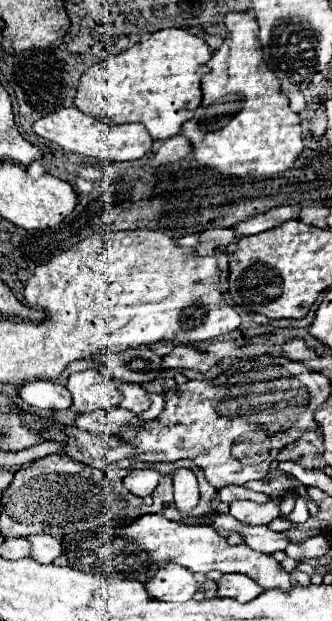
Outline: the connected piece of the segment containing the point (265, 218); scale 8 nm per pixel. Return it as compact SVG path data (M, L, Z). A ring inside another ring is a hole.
M275 207L275 209L269 209L265 213L259 213L255 217L249 217L241 223L235 223L235 231L237 235L255 235L255 233L261 233L261 231L267 231L267 229L273 229L289 219L299 219L299 211L301 207Z

